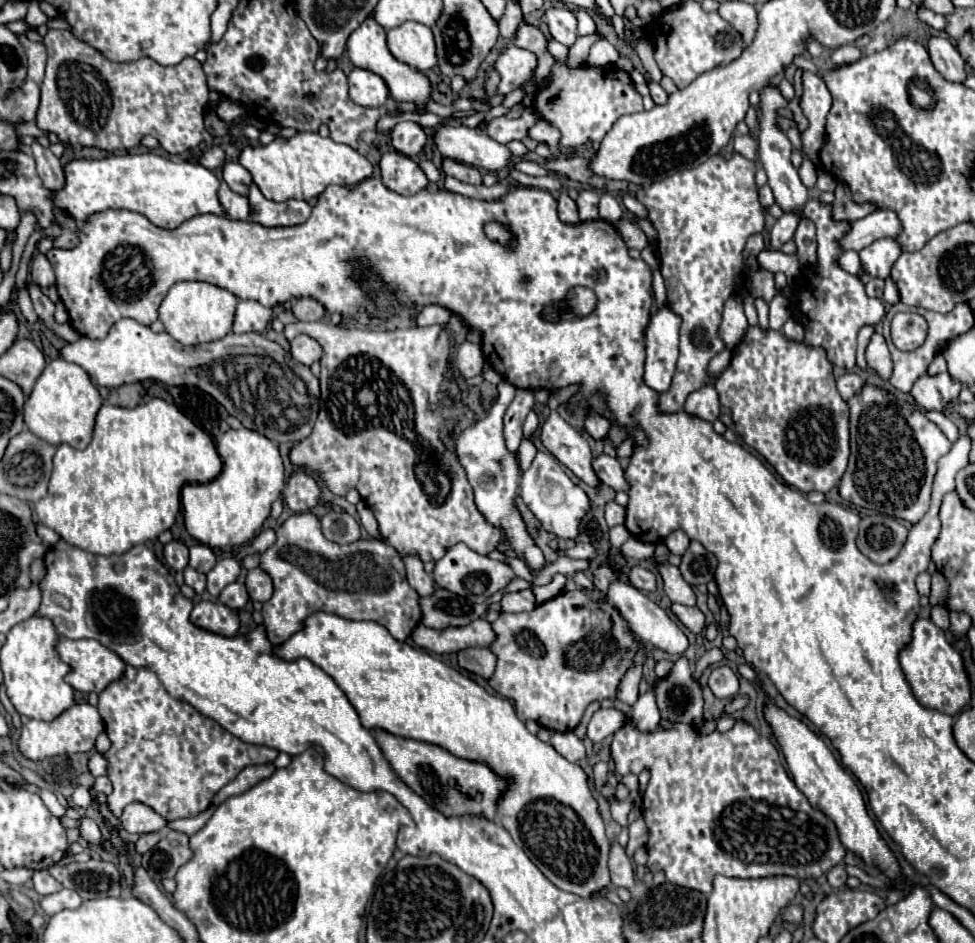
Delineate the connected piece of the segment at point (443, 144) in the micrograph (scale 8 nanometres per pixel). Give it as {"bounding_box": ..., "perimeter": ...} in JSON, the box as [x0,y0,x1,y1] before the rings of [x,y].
{"bounding_box":[434,125,512,173],"perimeter":[[[442,125],[434,135],[434,147],[444,157],[490,173],[498,173],[512,161],[512,153],[506,145],[496,143],[484,131],[464,125]]]}

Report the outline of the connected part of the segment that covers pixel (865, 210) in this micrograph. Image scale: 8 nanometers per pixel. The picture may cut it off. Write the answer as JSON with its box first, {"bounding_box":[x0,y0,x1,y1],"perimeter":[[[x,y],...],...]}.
{"bounding_box":[832,183,874,223],"perimeter":[[[838,183],[834,195],[836,195],[832,201],[832,219],[834,221],[850,221],[852,223],[874,211],[874,207],[858,207],[850,199],[850,189],[842,187],[842,183]]]}

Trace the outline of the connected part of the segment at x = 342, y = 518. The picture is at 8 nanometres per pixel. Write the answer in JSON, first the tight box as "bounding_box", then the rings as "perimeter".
{"bounding_box":[320,511,360,545],"perimeter":[[[330,511],[324,517],[320,517],[320,527],[322,527],[324,537],[328,541],[338,543],[338,545],[354,543],[354,541],[360,539],[360,525],[348,513]]]}

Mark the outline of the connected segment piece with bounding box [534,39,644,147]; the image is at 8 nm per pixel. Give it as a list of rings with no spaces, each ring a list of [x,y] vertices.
[[[548,39],[548,53],[554,57],[548,83],[538,87],[534,97],[534,111],[542,121],[552,123],[560,131],[560,147],[580,147],[588,141],[602,141],[622,115],[642,111],[642,95],[634,89],[630,75],[616,63],[602,67],[568,67],[568,47]]]

